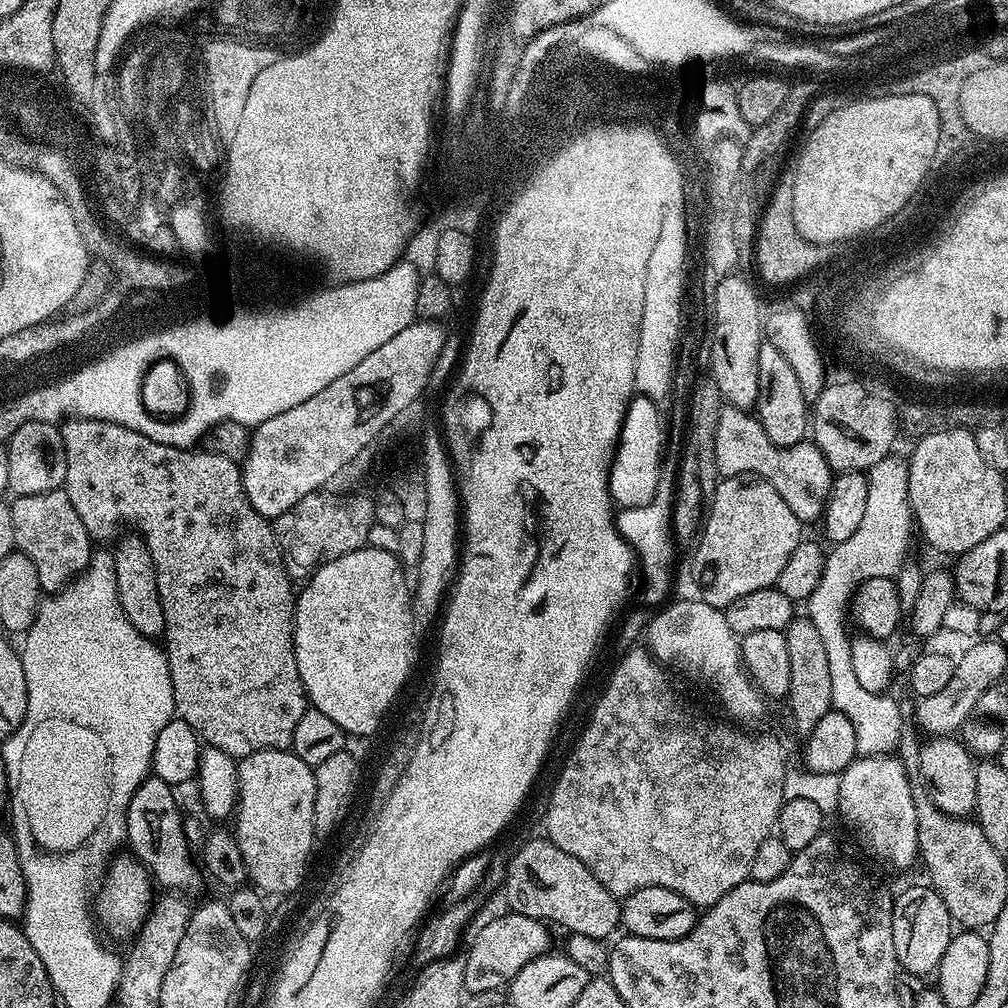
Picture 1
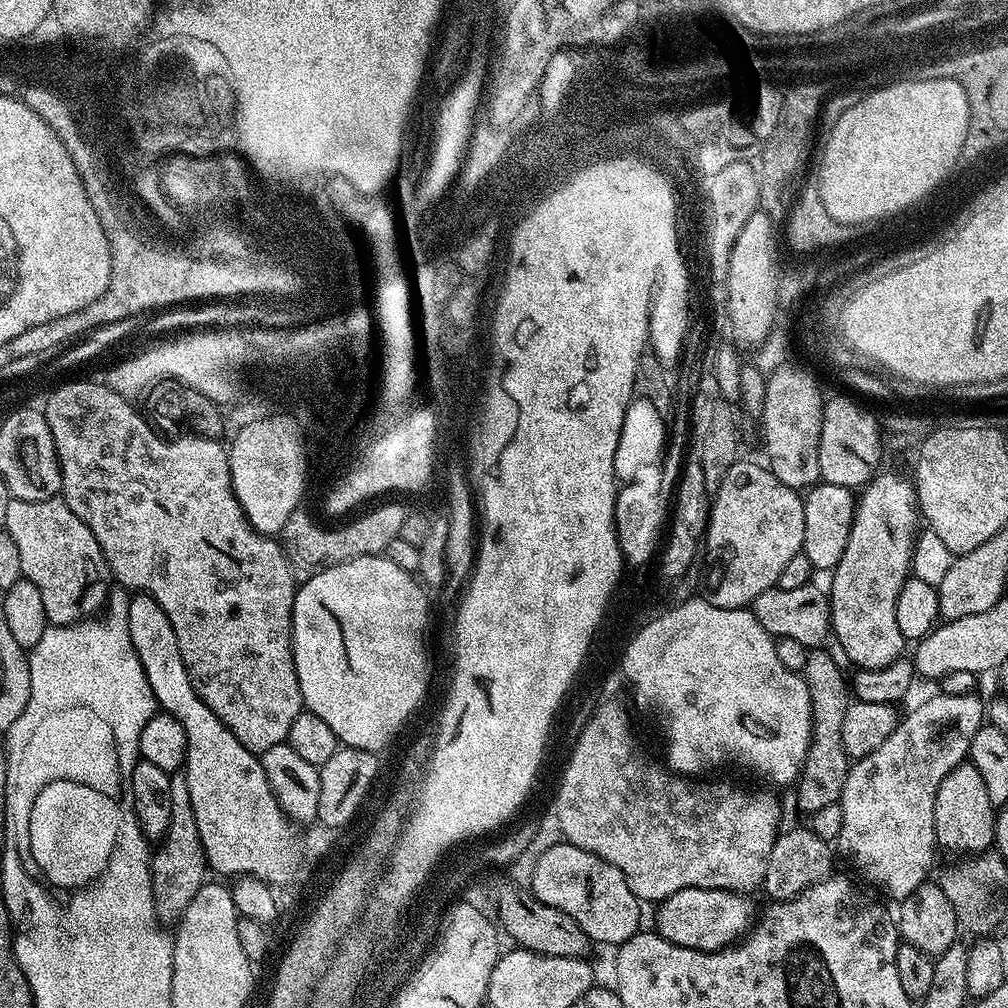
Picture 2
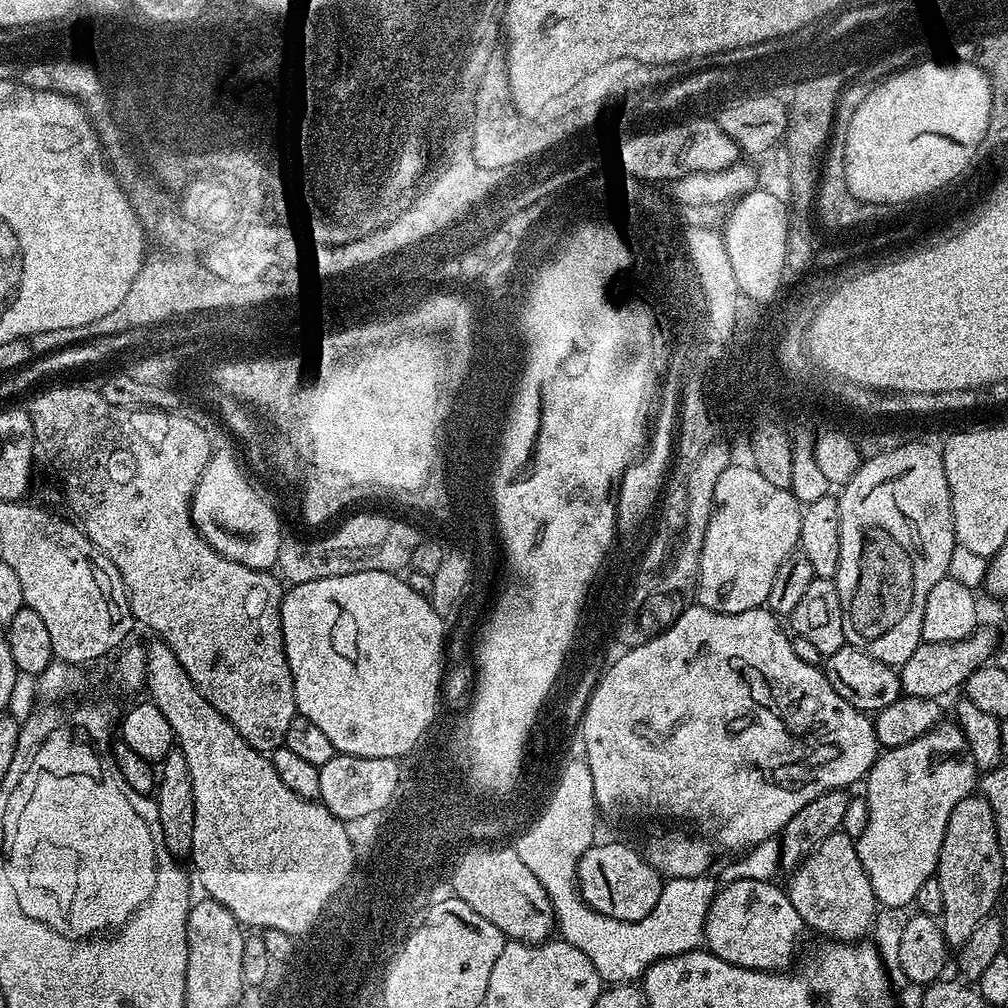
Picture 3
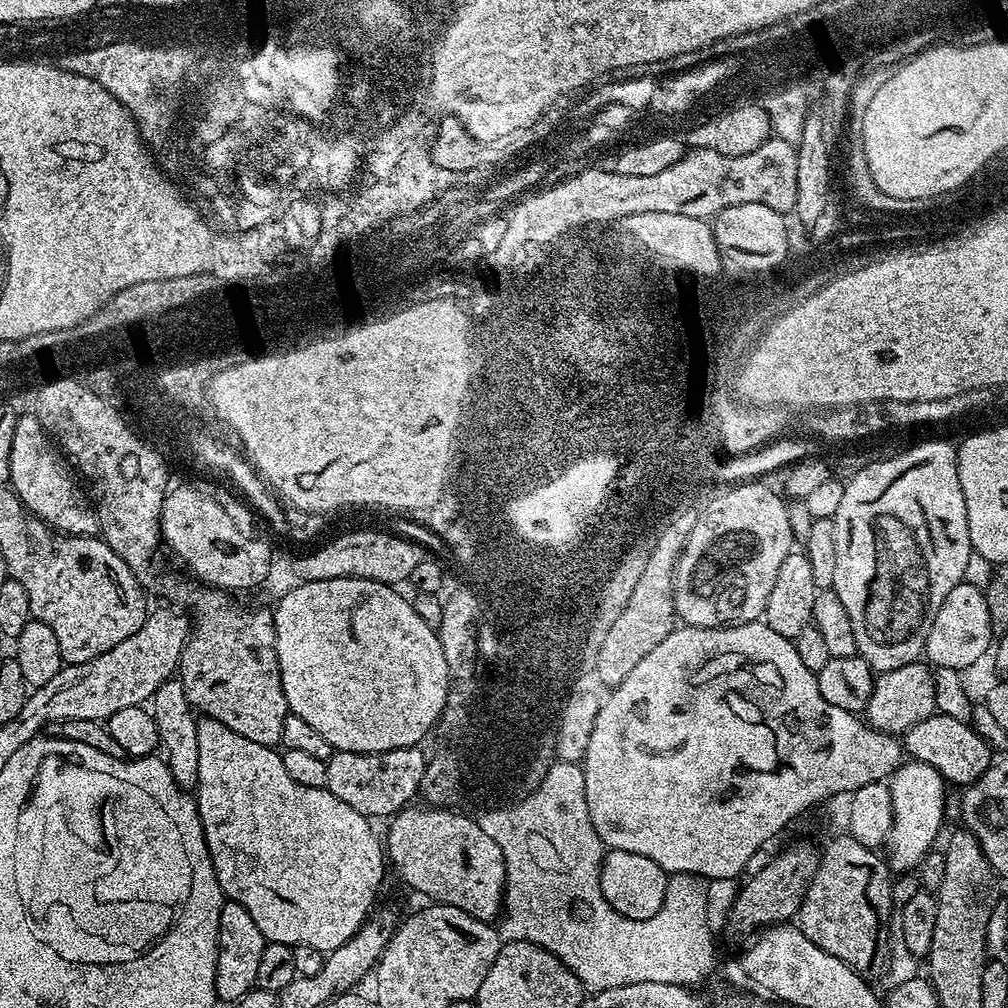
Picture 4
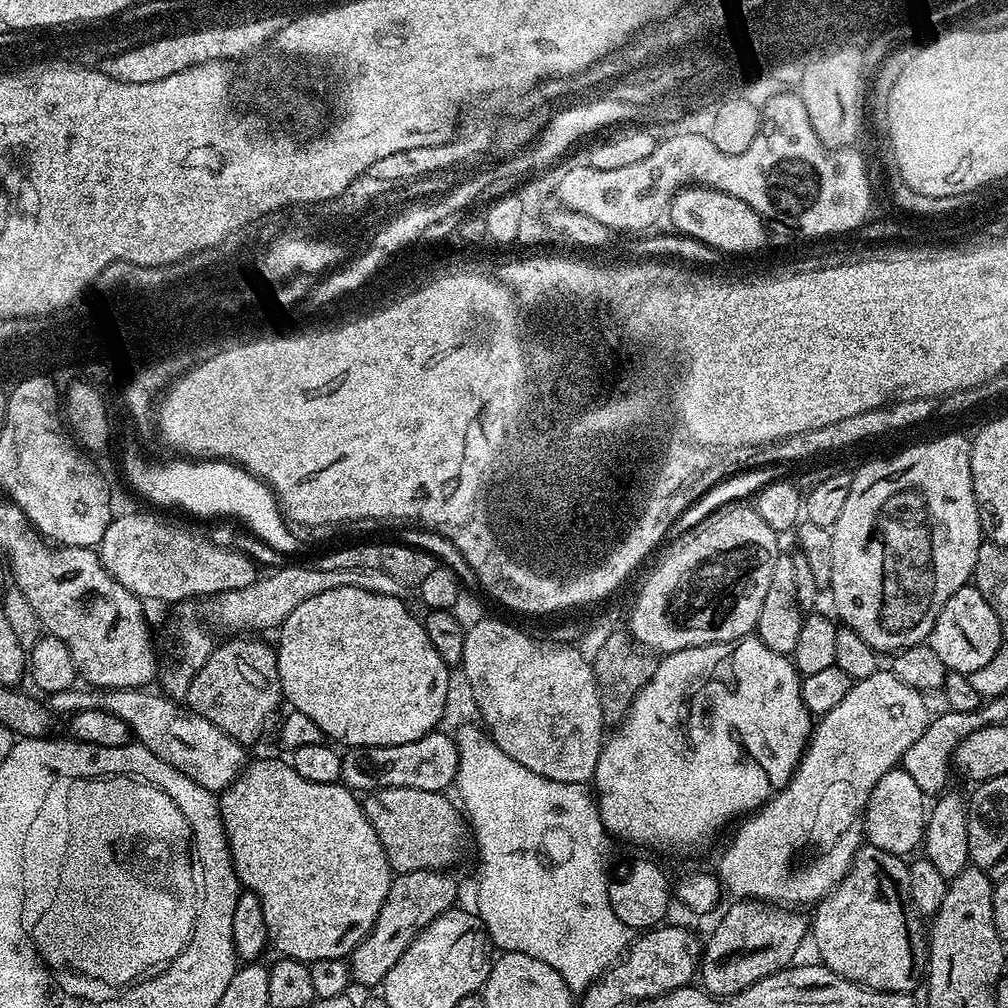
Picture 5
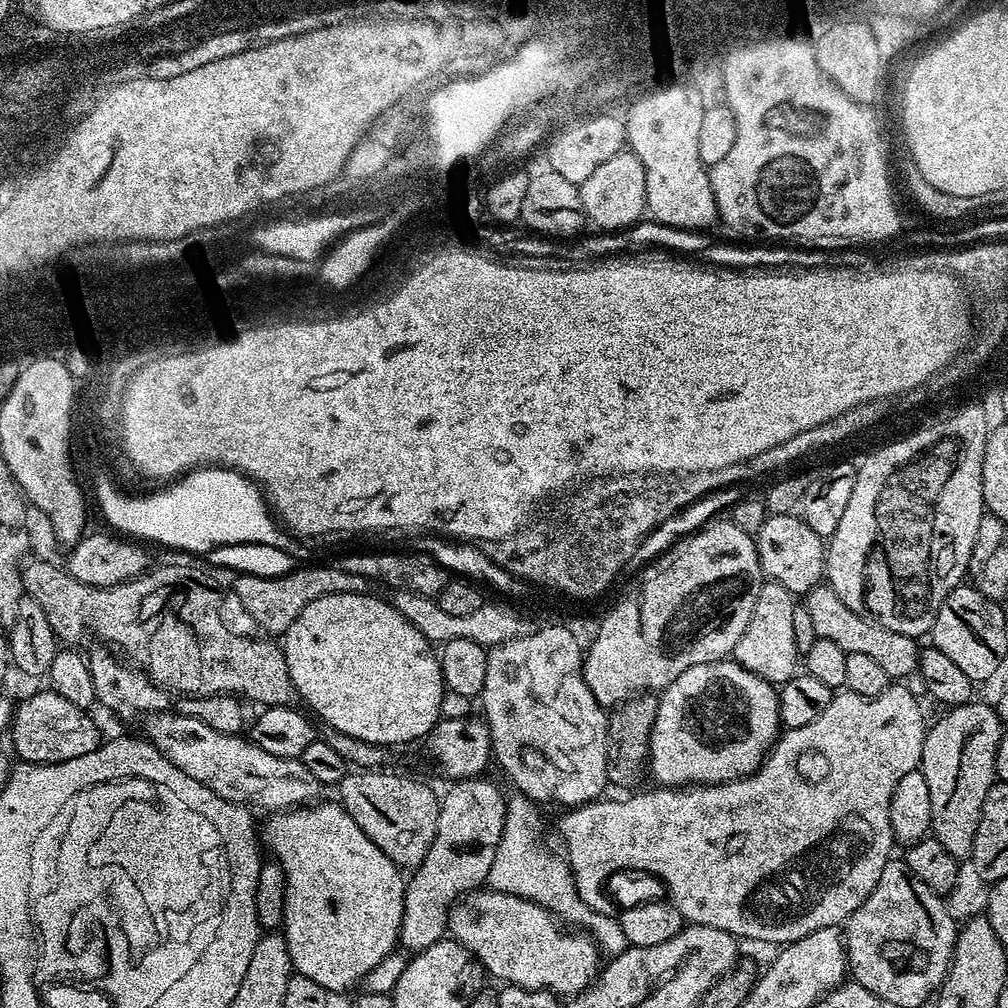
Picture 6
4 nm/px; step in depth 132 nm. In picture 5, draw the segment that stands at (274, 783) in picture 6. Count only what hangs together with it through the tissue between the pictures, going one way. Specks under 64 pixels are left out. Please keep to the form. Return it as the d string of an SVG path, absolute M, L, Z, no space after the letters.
M75 687L67 688L61 692L50 692L43 697L42 703L51 712L57 714L75 714L84 712L87 708L98 707L114 714L116 718L122 718L139 743L149 748L154 755L162 758L174 770L186 774L198 786L202 786L207 792L219 794L225 788L230 787L236 777L244 771L246 759L244 760L245 745L230 738L214 722L202 718L191 708L183 703L175 702L169 697L156 690L145 690L143 688L114 688L103 691L95 700L93 693L76 692Z

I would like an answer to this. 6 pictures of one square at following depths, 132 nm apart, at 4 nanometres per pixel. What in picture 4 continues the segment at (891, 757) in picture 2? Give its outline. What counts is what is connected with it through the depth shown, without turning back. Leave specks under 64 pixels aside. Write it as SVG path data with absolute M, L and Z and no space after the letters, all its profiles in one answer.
M908 760L901 764L890 778L893 824L884 844L889 869L896 874L917 869L933 849L944 820L944 788L946 781L936 768L928 763Z

